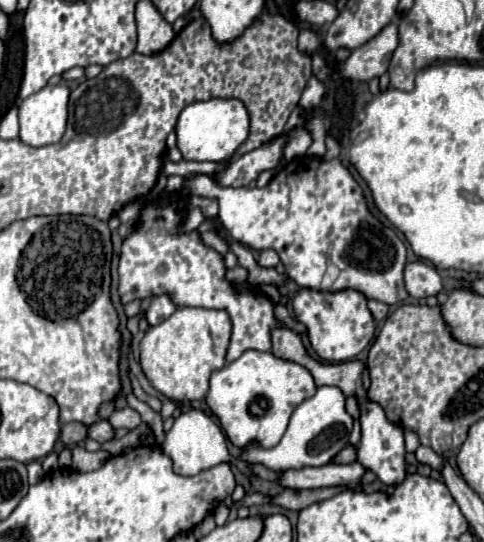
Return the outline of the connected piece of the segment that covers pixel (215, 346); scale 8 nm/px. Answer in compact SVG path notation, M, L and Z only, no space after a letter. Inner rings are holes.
M177 307L177 311L165 319L163 323L151 327L145 337L141 339L141 369L149 383L171 401L195 401L201 399L209 389L209 377L213 371L225 365L225 351L229 347L231 337L231 319L225 311L217 309L203 309L203 307Z

